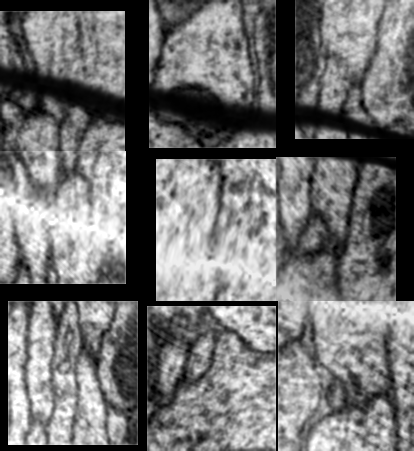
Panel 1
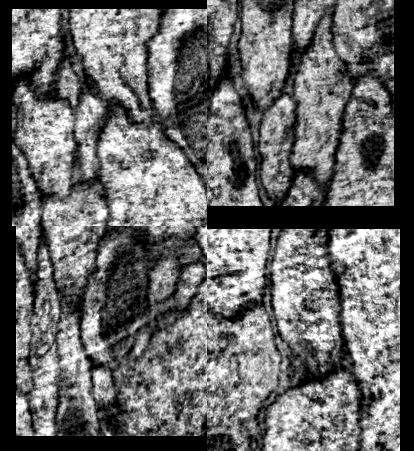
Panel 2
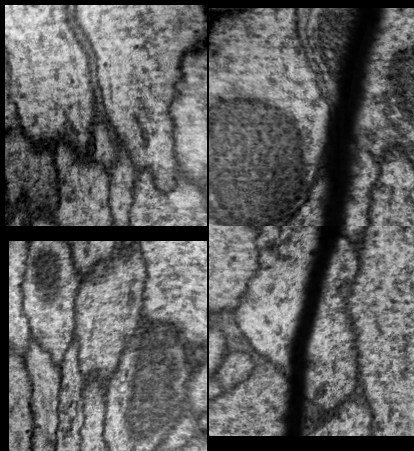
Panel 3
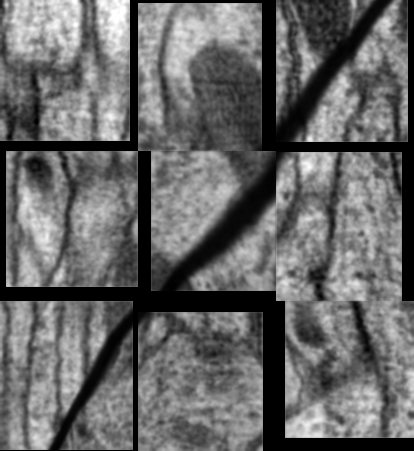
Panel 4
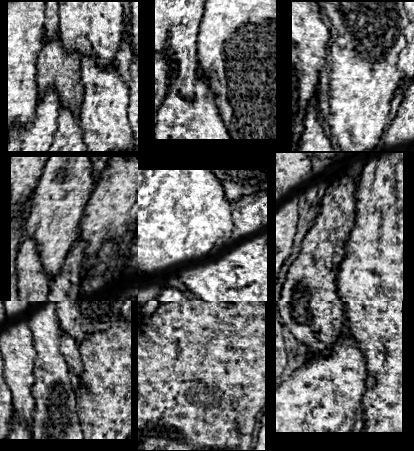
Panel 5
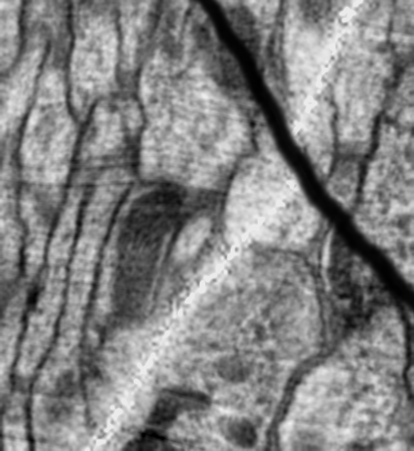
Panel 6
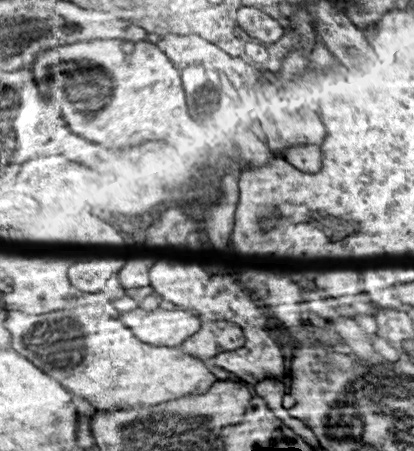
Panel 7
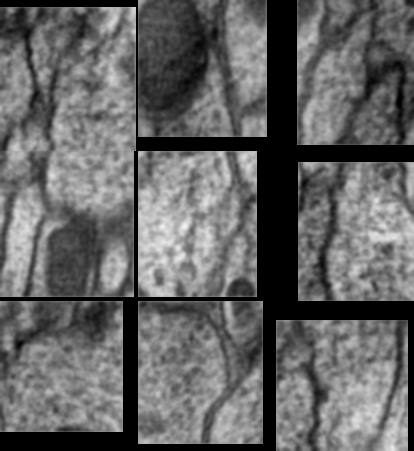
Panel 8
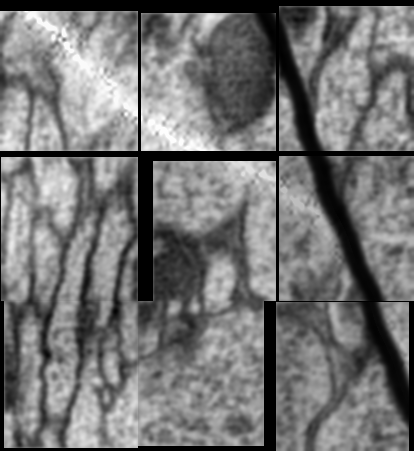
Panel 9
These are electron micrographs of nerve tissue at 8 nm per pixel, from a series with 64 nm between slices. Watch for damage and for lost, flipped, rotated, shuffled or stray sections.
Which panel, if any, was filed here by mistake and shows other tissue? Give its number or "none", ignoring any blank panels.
7

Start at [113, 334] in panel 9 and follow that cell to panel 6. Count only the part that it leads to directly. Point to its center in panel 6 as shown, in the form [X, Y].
[93, 336]

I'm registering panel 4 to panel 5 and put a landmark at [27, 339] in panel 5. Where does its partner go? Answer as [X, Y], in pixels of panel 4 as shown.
[53, 395]

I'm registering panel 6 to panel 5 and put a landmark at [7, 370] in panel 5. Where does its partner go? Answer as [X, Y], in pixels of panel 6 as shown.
[17, 364]

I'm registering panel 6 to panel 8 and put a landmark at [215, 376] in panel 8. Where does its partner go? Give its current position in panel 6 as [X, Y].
[306, 328]

